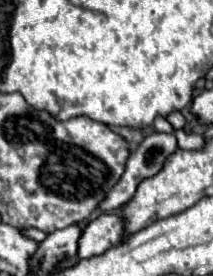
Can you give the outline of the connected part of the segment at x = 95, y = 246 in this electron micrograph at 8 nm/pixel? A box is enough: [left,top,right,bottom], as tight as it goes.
[78,214,126,258]

